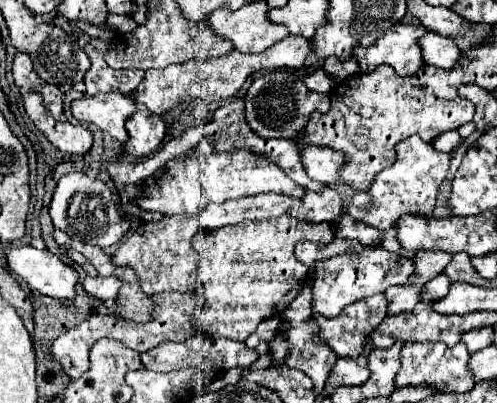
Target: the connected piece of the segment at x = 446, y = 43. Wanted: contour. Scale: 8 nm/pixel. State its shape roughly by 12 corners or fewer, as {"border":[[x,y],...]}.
{"border":[[449,37],[419,39],[425,63],[453,69],[461,51]]}

